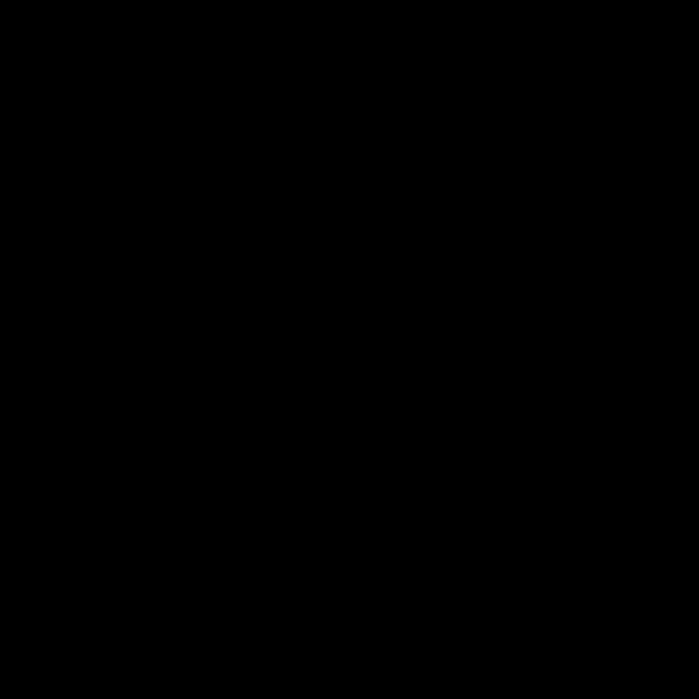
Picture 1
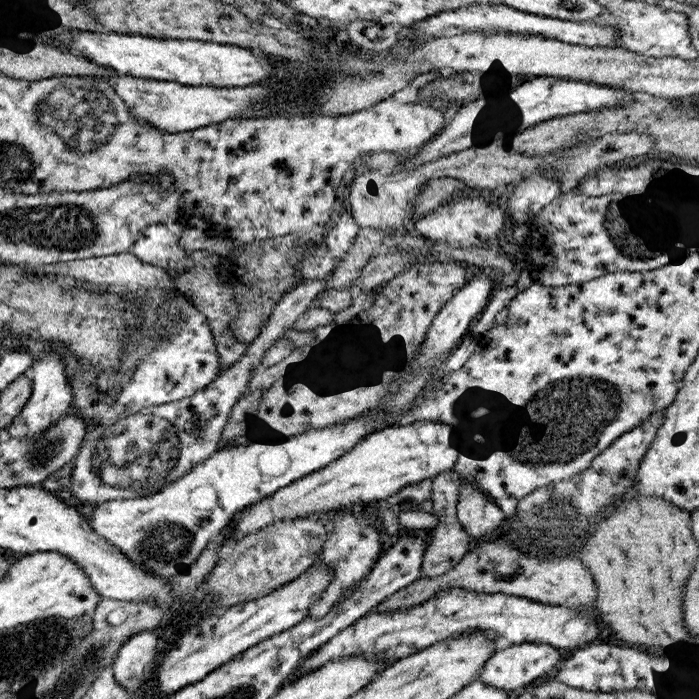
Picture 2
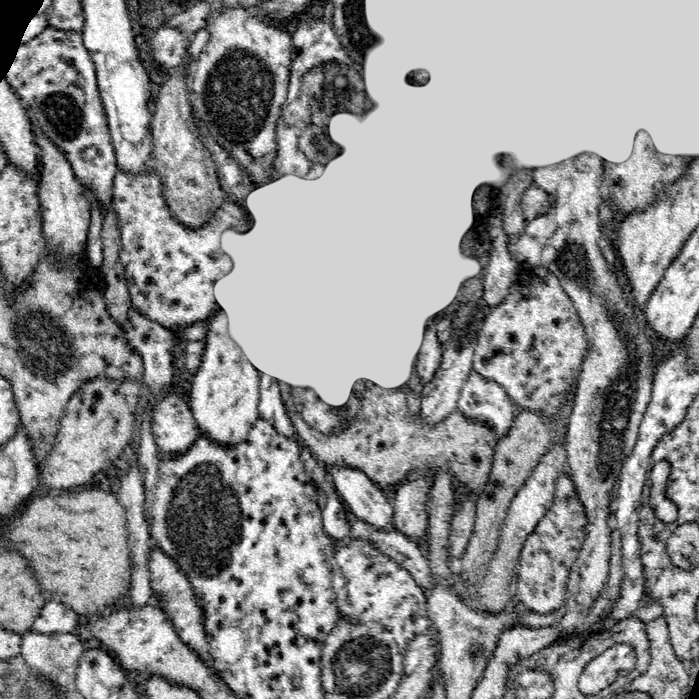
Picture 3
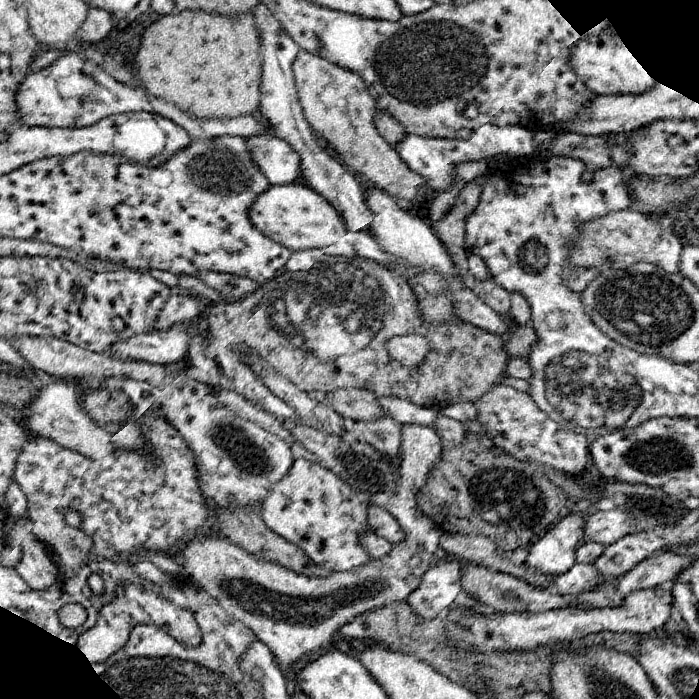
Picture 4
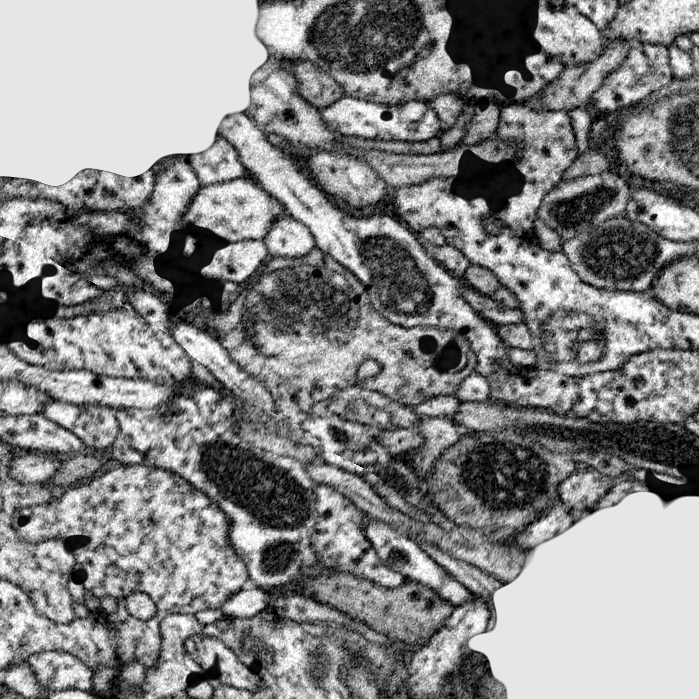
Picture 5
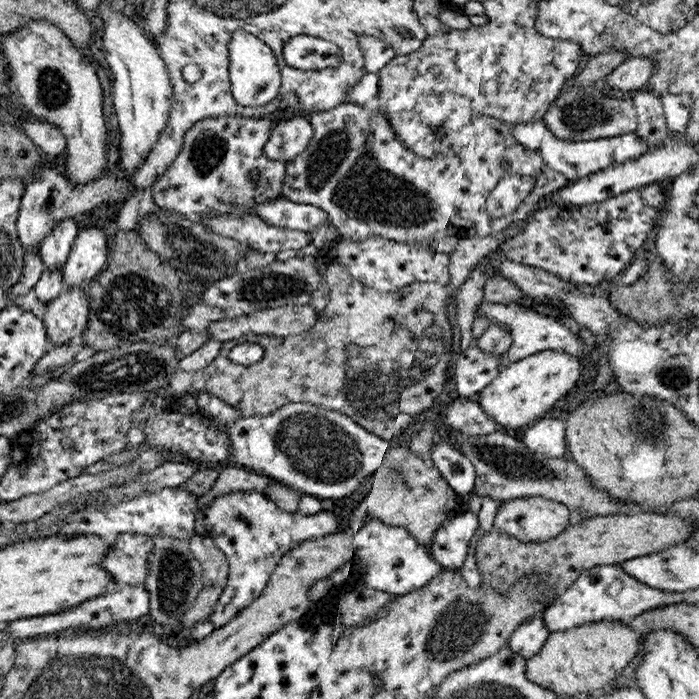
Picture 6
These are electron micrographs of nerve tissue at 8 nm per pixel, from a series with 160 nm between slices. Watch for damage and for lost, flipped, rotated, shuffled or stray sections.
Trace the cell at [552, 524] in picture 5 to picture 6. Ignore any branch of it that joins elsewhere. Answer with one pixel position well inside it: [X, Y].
[88, 256]

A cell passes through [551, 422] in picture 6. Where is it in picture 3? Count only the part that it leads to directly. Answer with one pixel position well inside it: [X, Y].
[173, 426]

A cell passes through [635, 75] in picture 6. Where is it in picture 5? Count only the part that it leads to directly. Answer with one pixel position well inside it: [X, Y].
[31, 468]

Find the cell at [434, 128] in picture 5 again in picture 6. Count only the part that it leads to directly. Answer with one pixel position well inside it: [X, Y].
[450, 543]

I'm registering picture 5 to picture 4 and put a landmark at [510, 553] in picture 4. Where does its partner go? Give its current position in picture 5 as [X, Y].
[525, 519]

